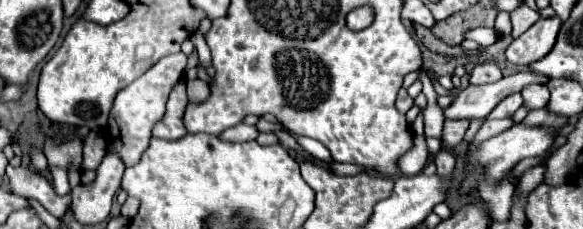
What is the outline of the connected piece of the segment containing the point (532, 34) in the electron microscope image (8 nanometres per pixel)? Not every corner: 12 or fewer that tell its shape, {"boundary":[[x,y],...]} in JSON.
{"boundary":[[538,19],[506,49],[514,65],[546,57],[560,19]]}

